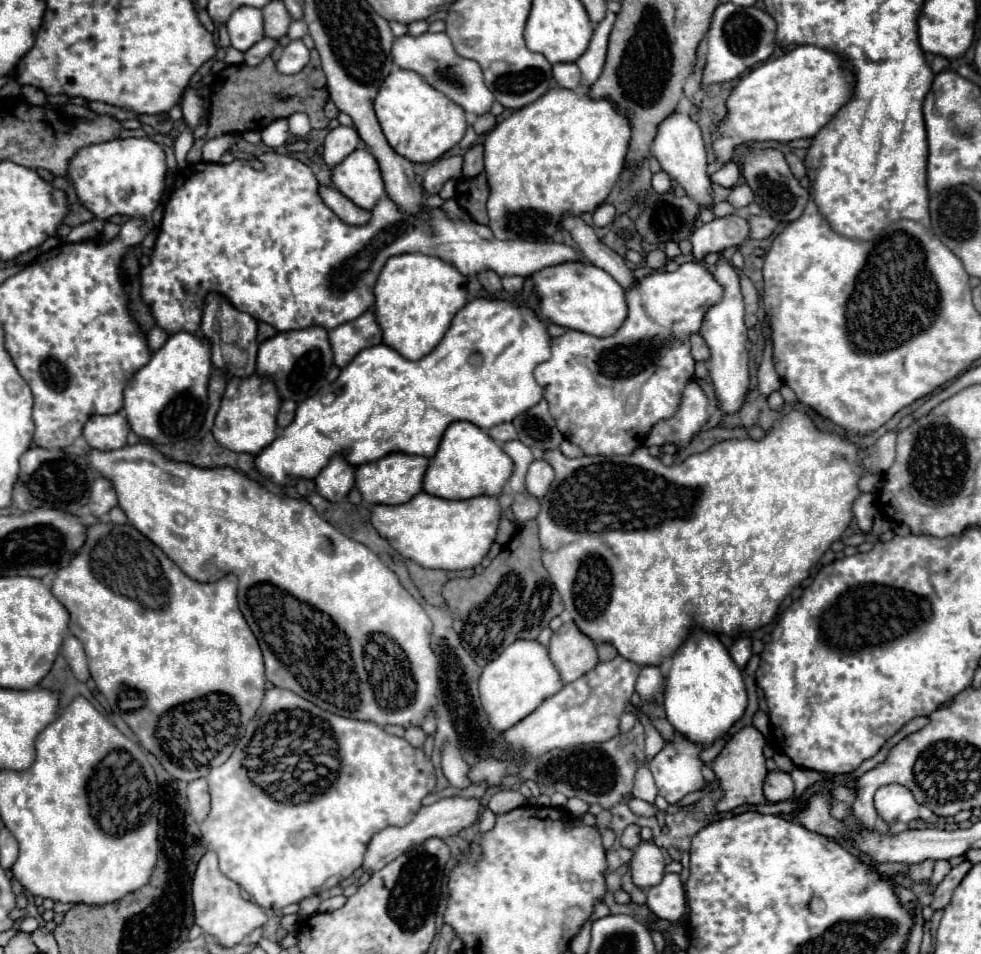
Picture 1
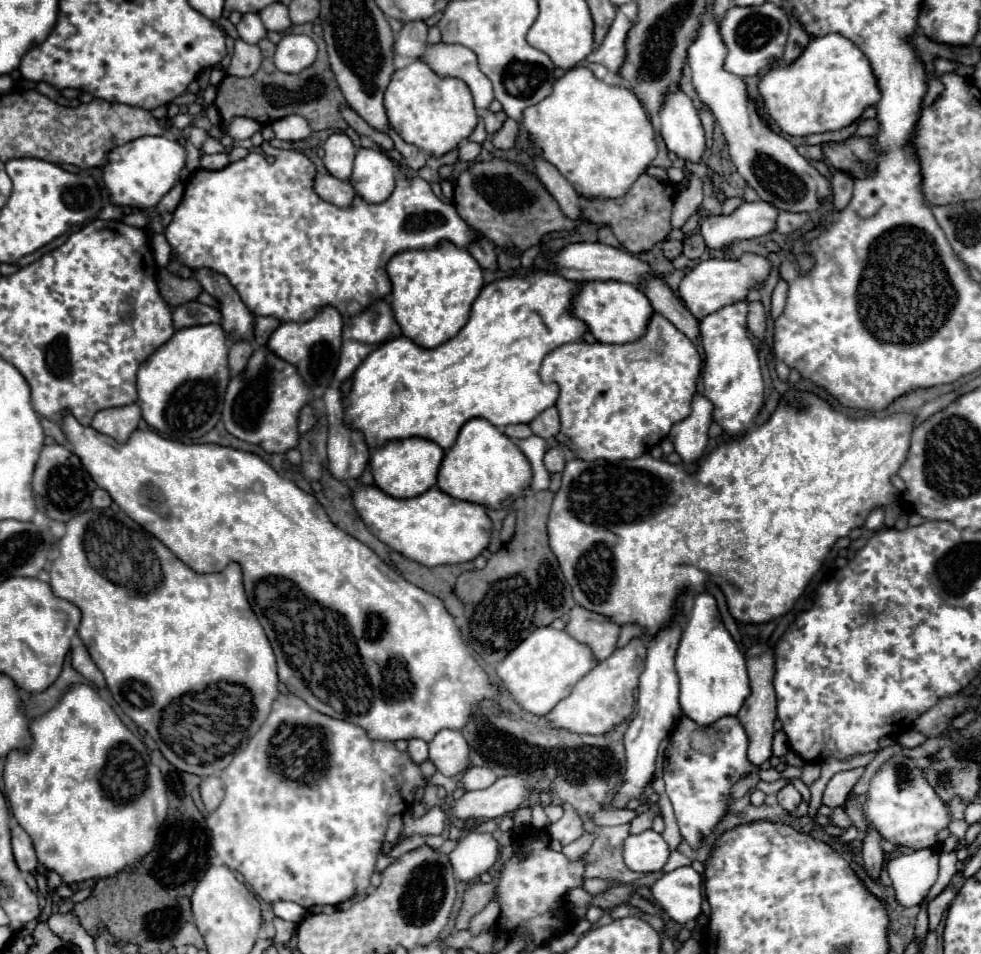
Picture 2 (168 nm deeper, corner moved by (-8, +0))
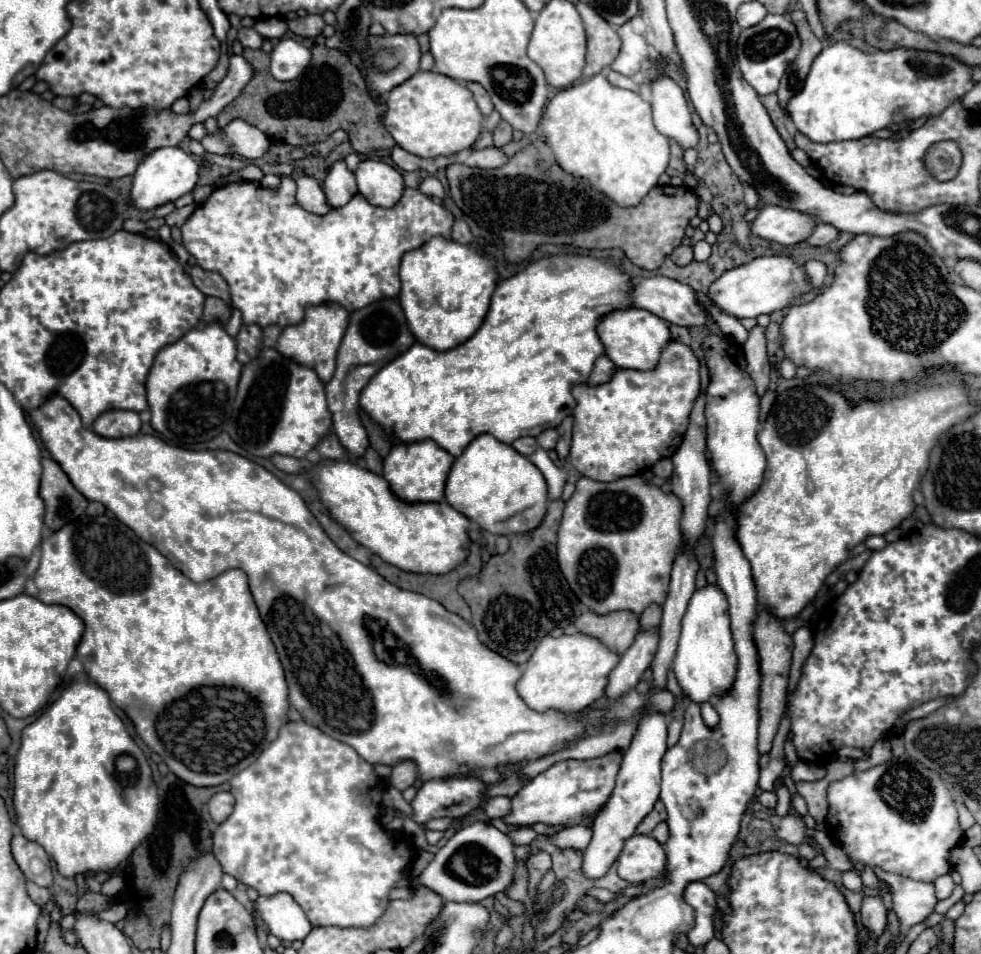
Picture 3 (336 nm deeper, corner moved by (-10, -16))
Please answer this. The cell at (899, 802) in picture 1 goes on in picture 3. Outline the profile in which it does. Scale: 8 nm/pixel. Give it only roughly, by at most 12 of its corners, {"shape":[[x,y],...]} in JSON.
{"shape":[[916,760],[830,782],[828,832],[856,870],[934,882],[962,842]]}

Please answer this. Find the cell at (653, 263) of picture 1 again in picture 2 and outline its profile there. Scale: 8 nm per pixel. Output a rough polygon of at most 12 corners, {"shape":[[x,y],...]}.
{"shape":[[666,240],[662,252],[668,260],[682,254],[682,242]]}

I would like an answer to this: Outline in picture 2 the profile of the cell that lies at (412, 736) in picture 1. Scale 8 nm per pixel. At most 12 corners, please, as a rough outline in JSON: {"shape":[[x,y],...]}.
{"shape":[[414,738],[408,754],[416,764],[428,758],[428,742]]}

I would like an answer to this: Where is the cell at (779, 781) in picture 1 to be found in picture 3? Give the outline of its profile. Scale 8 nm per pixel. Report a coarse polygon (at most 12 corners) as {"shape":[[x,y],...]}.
{"shape":[[788,814],[770,816],[772,828],[788,844],[804,842],[802,818]]}

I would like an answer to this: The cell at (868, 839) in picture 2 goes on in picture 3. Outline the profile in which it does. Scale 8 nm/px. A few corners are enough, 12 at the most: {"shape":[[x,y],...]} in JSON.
{"shape":[[880,898],[862,902],[860,920],[872,938],[886,926],[886,908]]}

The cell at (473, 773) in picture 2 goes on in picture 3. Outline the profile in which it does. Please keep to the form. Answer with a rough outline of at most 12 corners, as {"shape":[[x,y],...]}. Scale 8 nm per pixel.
{"shape":[[490,798],[484,804],[486,816],[504,818],[510,812],[510,798]]}

